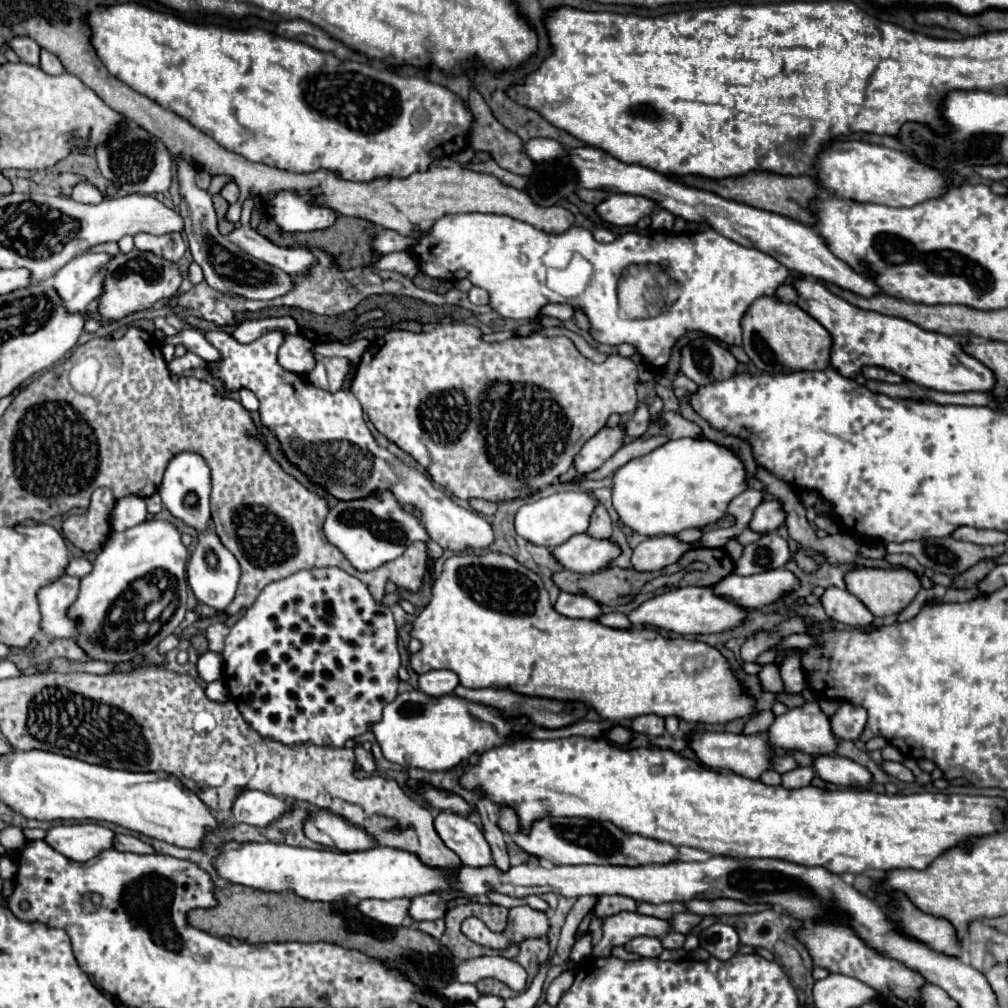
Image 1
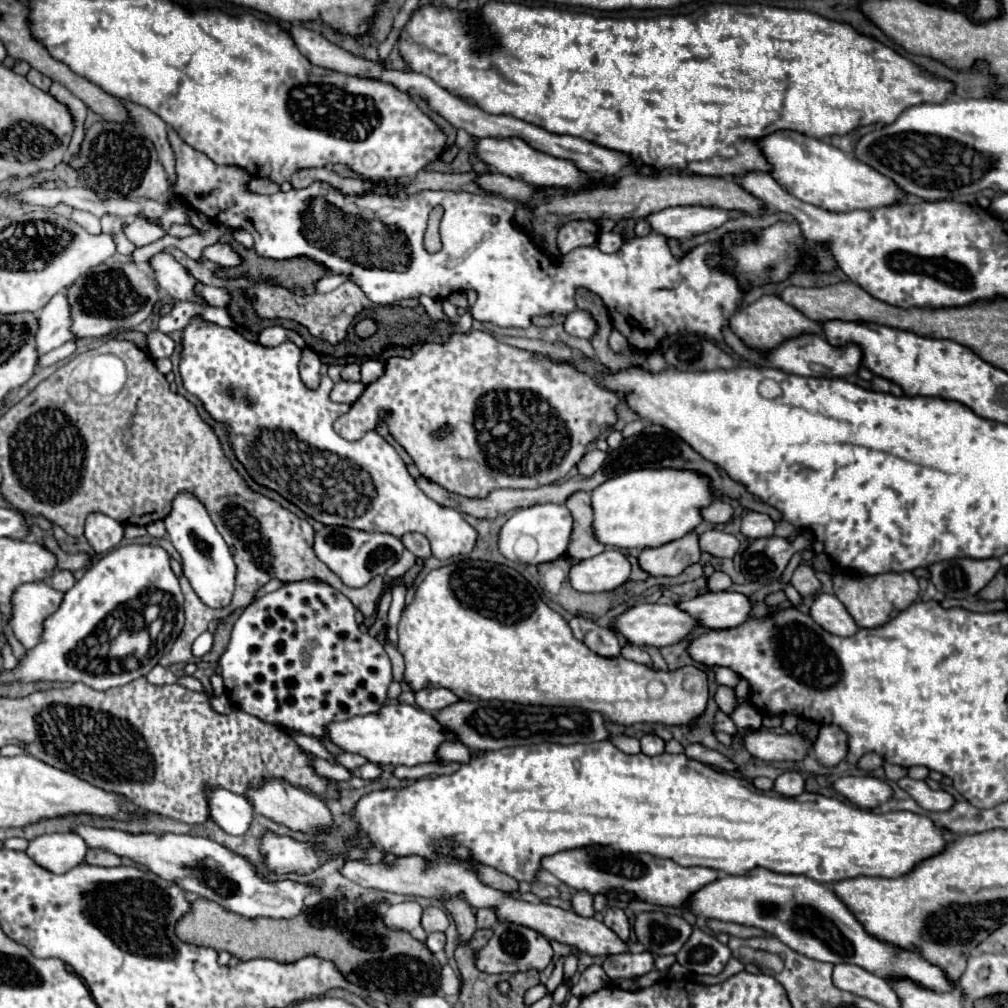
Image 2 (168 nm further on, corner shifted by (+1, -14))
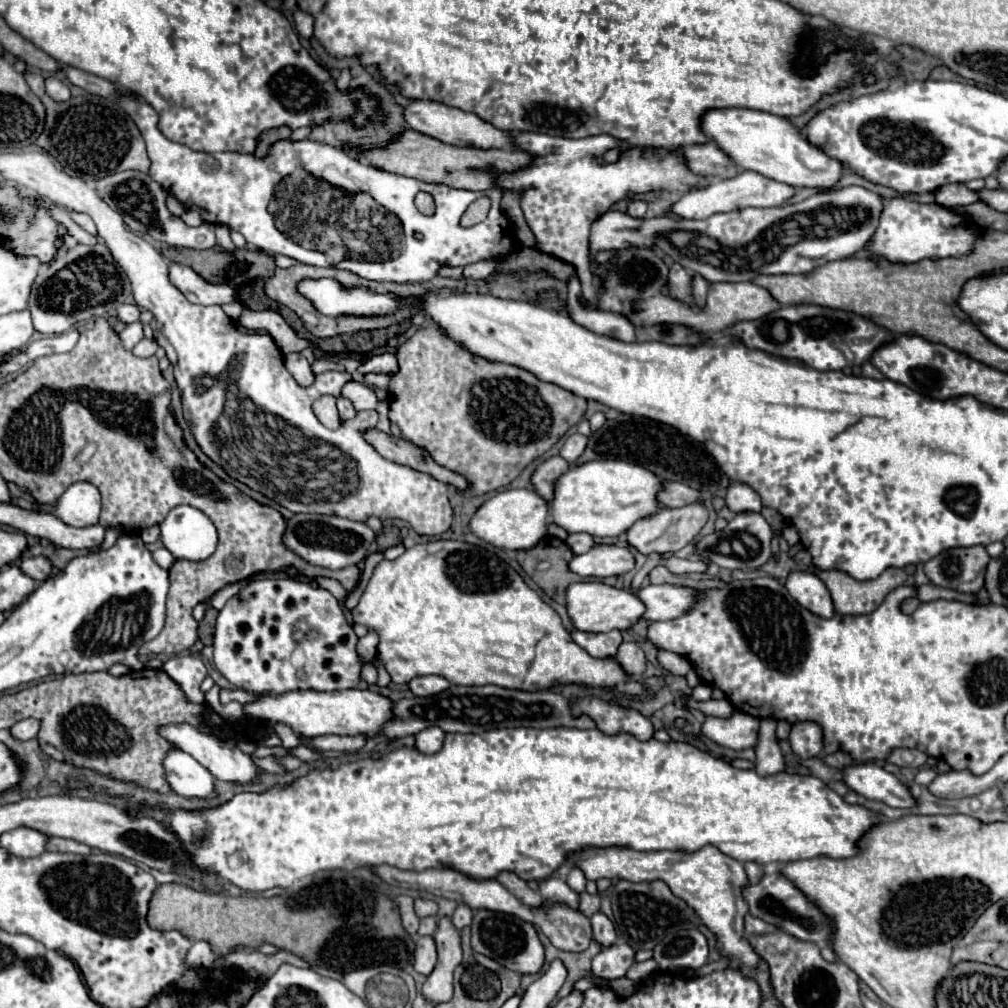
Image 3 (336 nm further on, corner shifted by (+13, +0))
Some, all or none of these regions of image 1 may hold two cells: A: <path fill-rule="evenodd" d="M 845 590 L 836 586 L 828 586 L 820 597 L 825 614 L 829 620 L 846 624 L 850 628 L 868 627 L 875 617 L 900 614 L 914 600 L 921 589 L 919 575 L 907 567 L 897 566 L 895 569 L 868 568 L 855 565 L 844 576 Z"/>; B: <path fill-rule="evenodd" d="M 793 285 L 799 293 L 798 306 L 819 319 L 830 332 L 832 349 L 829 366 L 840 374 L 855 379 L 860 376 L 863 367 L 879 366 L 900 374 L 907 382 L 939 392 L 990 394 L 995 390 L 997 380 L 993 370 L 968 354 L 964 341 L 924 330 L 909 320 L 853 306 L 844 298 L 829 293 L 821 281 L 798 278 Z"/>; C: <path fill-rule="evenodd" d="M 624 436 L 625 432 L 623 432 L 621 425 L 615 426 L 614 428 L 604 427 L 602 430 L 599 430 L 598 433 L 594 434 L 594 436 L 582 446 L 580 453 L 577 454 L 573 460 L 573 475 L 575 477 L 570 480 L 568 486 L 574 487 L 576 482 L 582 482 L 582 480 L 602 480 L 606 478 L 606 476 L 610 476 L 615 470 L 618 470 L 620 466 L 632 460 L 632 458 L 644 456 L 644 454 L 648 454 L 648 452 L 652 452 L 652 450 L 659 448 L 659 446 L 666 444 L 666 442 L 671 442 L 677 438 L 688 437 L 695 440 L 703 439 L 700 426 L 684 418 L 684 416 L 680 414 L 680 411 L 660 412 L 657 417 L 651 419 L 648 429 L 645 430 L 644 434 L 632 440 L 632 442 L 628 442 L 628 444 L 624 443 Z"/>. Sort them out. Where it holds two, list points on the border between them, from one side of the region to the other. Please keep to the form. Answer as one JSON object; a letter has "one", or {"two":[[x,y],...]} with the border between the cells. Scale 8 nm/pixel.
{"A":{"two":[[846,588],[860,602],[874,617]]},"B":"one","C":{"two":[[624,443],[595,469],[585,473],[574,472]]}}

